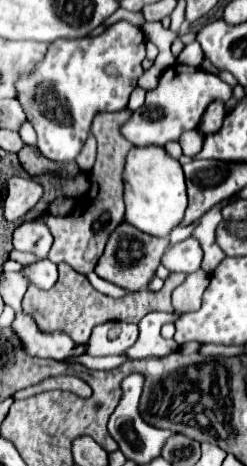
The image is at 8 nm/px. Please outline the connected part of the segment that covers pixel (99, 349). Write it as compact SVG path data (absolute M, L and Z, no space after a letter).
M108 321L96 325L88 341L90 355L122 355L138 339L138 325L124 321Z

